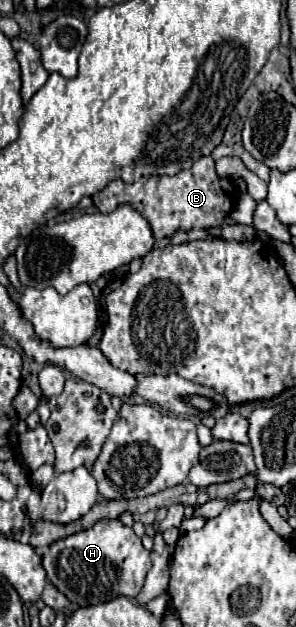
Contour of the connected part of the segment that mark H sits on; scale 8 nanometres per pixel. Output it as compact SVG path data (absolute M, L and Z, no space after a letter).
M120 519L96 521L90 529L52 543L48 553L42 557L48 581L76 607L106 603L118 595L130 599L136 597L142 591L150 565L150 553L142 547L132 527L126 527Z

